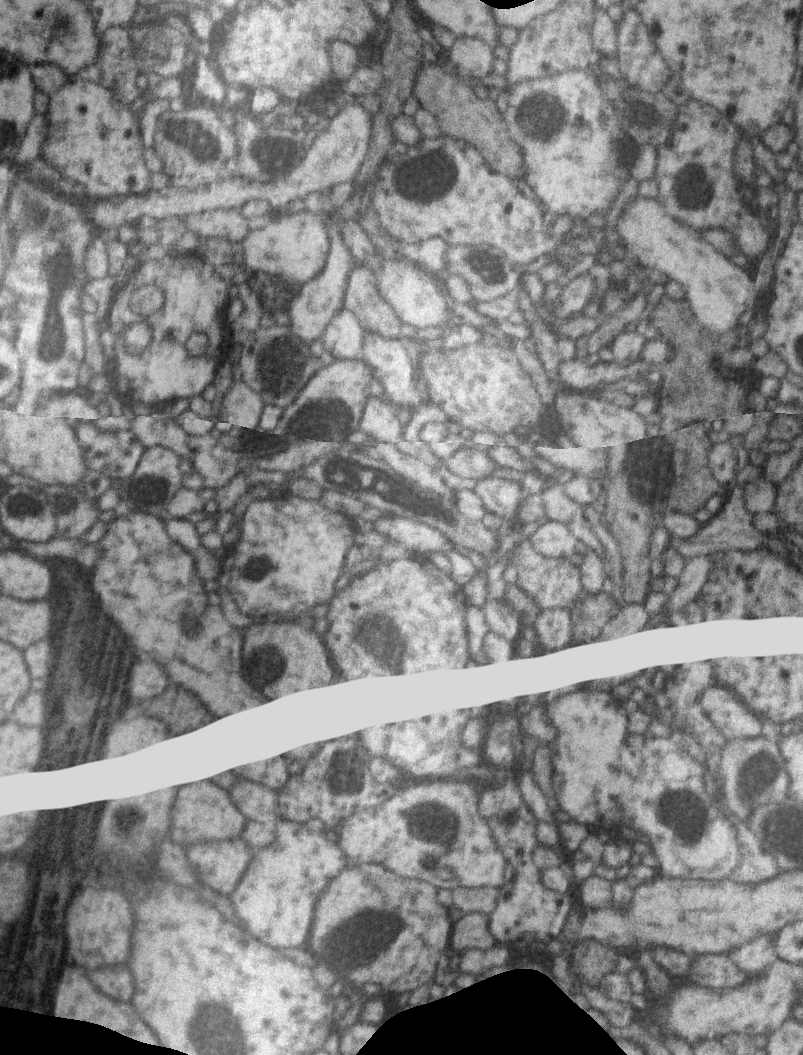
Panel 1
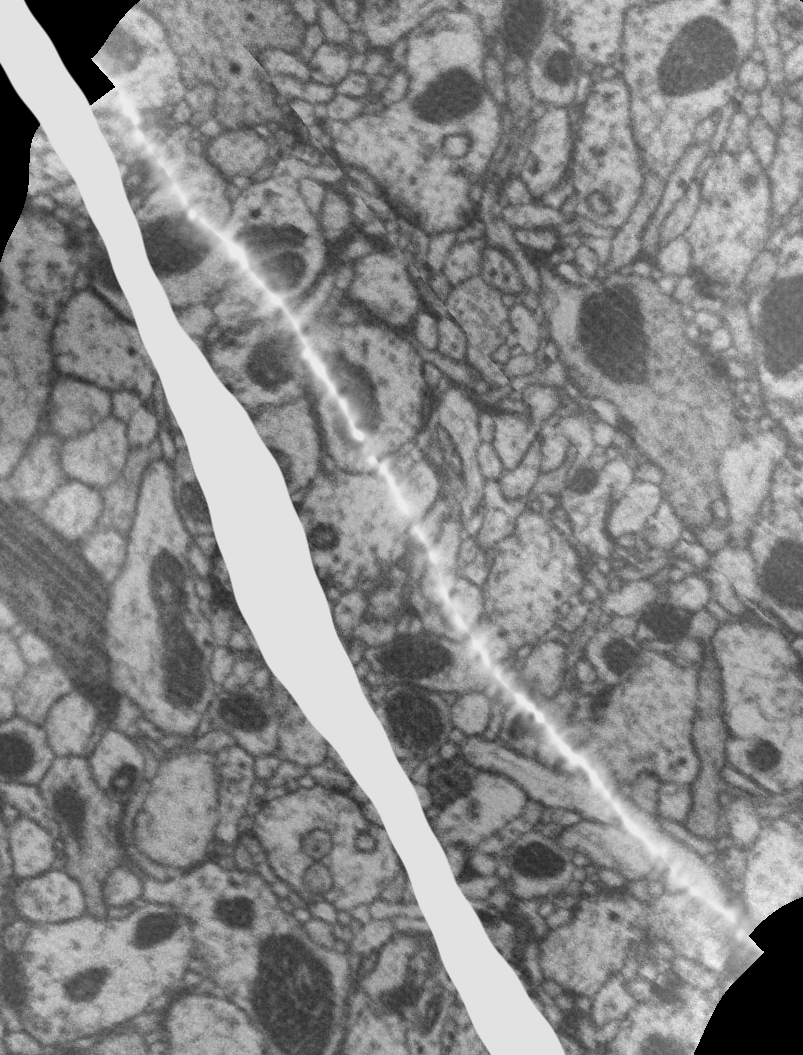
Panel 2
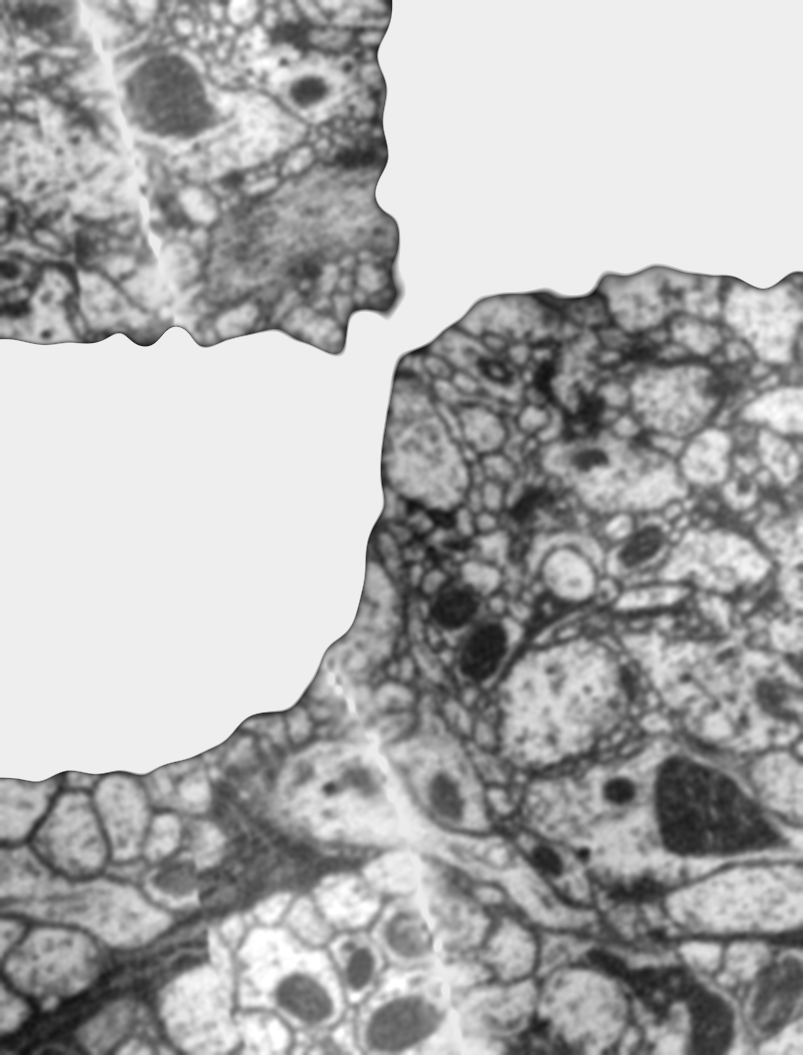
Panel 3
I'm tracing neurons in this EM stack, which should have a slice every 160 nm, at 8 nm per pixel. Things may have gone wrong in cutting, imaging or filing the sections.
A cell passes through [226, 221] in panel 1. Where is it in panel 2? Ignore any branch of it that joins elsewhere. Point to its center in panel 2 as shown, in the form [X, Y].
[294, 989]

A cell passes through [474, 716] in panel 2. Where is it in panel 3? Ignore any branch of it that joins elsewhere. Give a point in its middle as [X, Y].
[485, 578]

